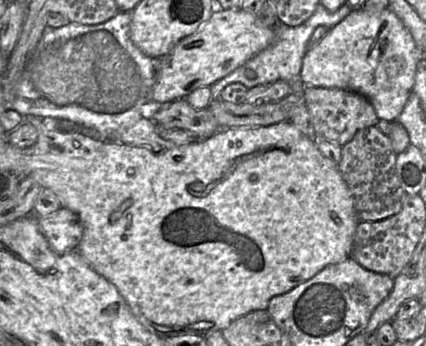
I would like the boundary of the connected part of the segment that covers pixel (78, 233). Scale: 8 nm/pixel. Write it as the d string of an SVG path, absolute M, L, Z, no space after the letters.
M61 207L53 214L38 217L38 223L54 252L65 254L77 250L83 237L84 227L75 212Z

